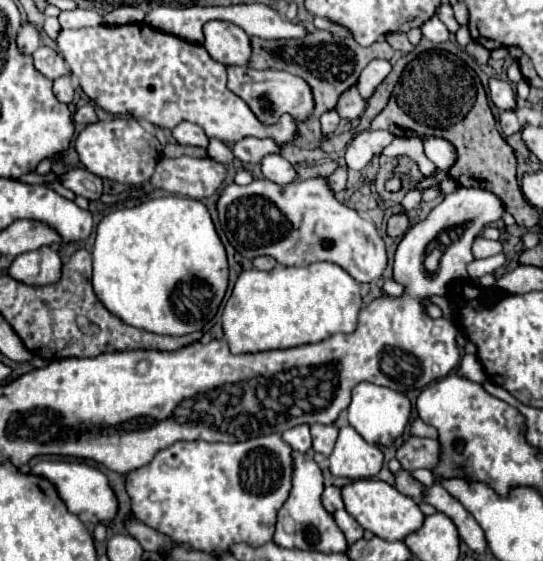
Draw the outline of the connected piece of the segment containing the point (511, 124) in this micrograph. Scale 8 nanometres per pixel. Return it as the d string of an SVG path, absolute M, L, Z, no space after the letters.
M502 111L502 113L500 113L500 127L502 127L502 133L504 133L506 137L522 129L522 125L518 123L518 117L516 117L514 111Z

